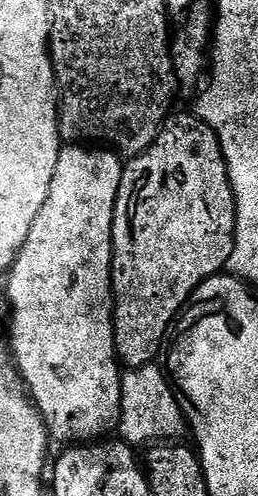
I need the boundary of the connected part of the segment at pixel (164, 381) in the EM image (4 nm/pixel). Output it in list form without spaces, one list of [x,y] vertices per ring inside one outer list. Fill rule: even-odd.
[[[150,364],[129,368],[121,376],[121,420],[119,430],[130,443],[149,442],[158,440],[173,440],[177,433],[187,426],[187,418],[183,413],[182,403],[171,385],[164,369],[160,365]]]

